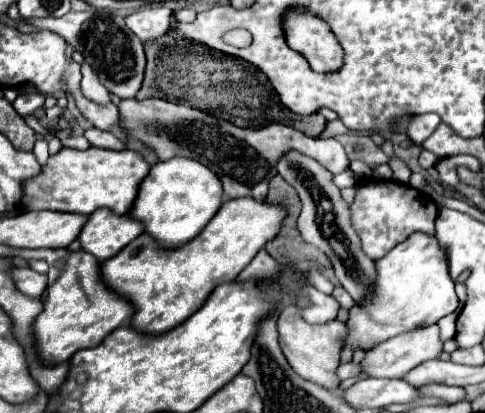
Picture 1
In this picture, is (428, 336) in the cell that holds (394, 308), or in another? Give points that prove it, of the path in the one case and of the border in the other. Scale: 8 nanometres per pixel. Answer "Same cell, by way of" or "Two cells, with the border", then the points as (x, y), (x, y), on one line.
Two cells, with the border (364, 353), (370, 351), (371, 348), (377, 347), (380, 343), (392, 339), (392, 337), (436, 324)

